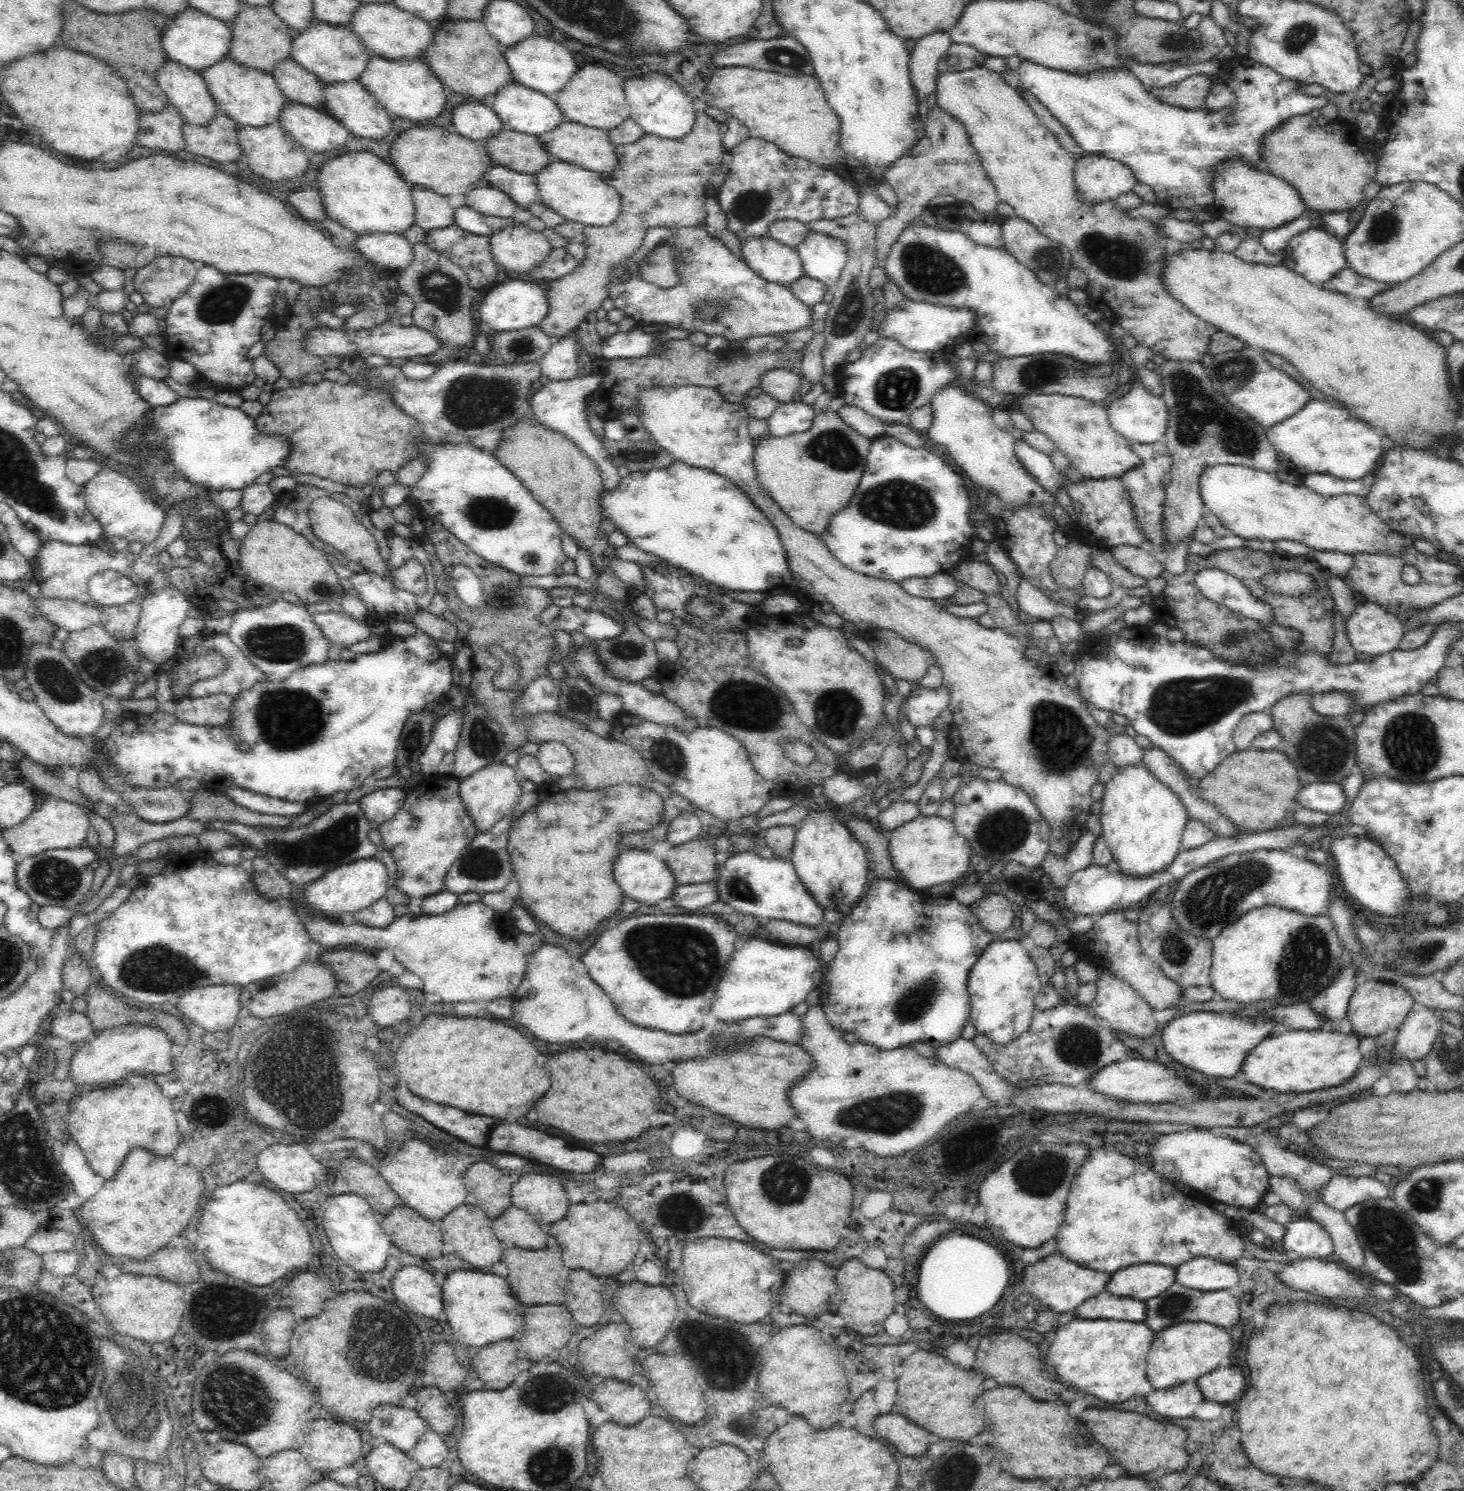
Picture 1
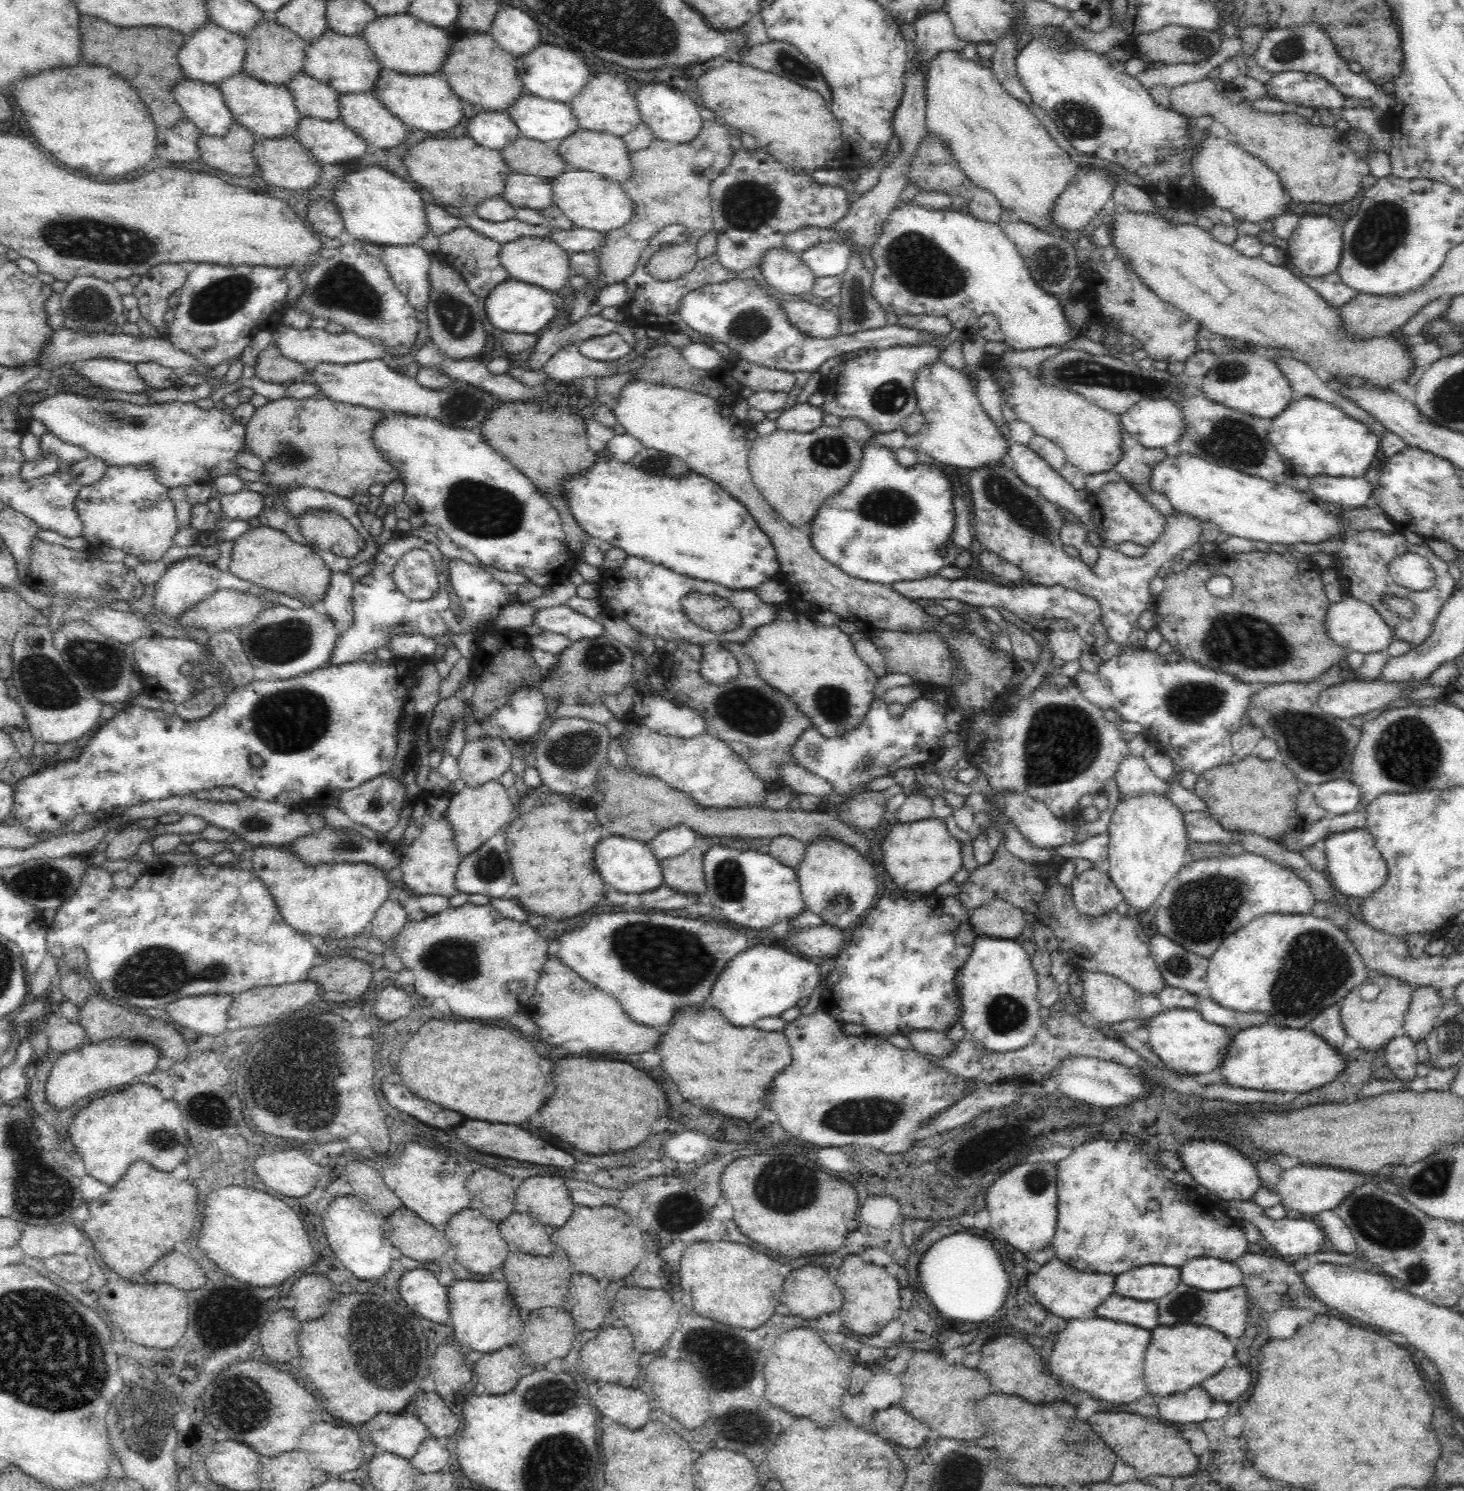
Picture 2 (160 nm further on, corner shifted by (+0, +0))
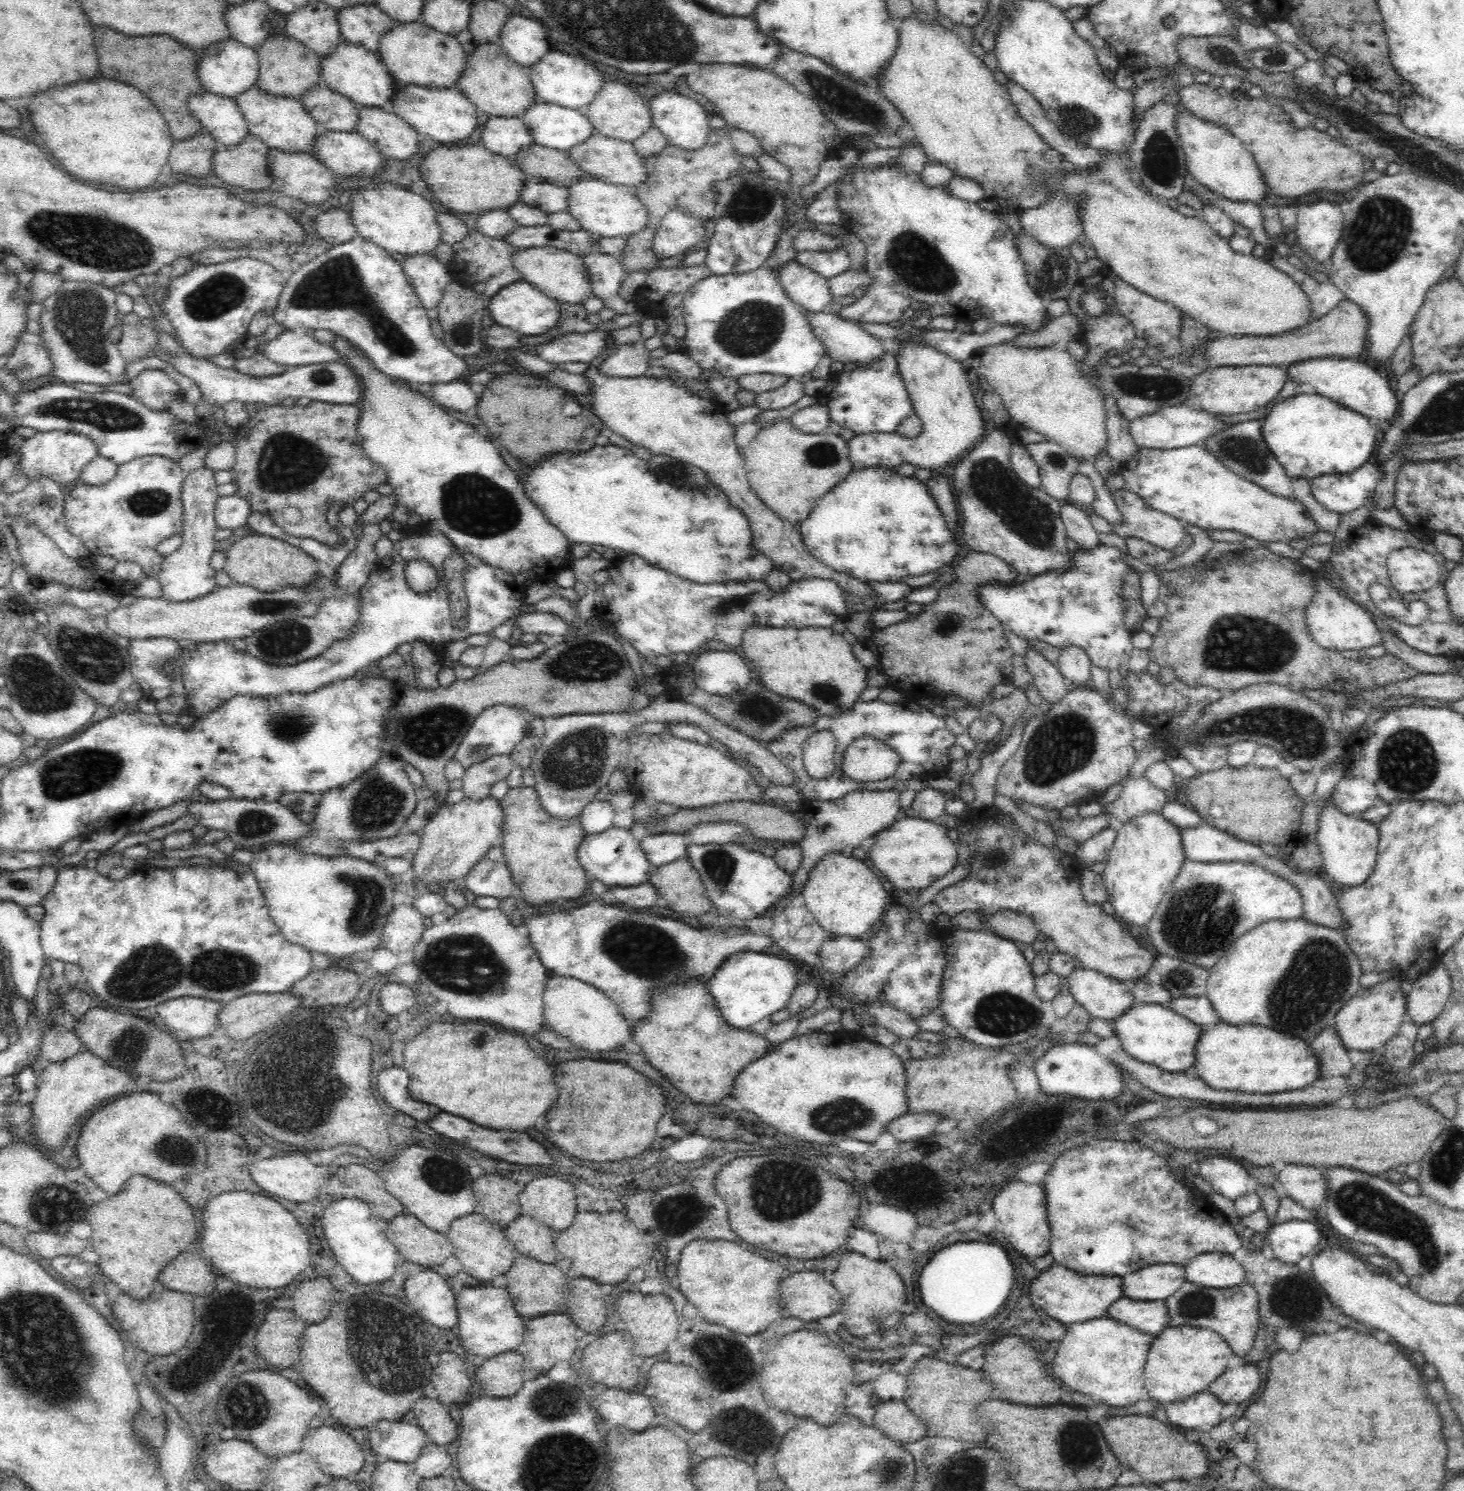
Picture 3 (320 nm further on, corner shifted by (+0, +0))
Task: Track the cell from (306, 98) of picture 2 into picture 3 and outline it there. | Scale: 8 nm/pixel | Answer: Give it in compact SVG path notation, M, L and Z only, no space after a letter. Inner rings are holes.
M323 84L312 87L301 96L304 108L322 131L356 132L358 105Z

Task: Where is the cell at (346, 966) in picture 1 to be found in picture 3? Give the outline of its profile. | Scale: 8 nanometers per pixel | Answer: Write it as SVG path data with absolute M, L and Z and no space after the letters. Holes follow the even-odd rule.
M312 970L308 976L294 982L288 993L300 997L302 1004L308 1004L308 1008L326 1004L348 1004L352 1002L352 998L356 998L361 981L352 970Z

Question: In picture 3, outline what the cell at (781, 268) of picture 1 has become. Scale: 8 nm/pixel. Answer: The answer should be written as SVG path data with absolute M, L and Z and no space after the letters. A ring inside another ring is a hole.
M790 261L777 271L777 279L786 294L803 311L812 313L829 311L836 298L831 293L828 281L823 276L804 267L798 261Z

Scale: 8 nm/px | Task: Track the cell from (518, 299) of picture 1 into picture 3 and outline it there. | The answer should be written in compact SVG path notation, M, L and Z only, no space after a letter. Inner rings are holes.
M524 280L502 287L488 300L489 322L498 323L526 336L546 333L560 320L560 302L546 296L537 286Z

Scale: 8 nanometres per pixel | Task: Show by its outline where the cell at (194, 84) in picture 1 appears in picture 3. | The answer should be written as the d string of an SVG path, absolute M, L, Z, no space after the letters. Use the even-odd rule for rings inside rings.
M204 90L189 98L188 108L219 146L239 145L250 135L248 123L233 98Z

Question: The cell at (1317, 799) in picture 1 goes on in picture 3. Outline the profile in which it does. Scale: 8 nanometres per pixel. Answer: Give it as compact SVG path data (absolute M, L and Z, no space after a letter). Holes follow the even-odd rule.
M1344 776L1334 787L1331 798L1346 814L1359 815L1379 800L1376 787L1362 777Z

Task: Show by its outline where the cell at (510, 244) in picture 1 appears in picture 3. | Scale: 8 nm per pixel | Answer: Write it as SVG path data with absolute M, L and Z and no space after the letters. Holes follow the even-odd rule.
M554 246L519 249L512 257L523 280L537 286L546 296L560 304L580 304L592 297L592 285L583 257Z

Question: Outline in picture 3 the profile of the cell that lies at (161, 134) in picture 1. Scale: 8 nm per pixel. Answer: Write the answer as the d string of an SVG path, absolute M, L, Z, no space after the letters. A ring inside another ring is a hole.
M204 130L188 140L174 141L168 159L169 172L199 178L212 176L212 159L218 146Z

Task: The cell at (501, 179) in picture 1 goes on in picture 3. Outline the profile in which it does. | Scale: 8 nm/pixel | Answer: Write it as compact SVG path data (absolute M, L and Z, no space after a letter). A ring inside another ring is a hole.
M528 176L519 200L530 206L540 207L547 214L558 214L568 212L568 195L569 190L566 187Z

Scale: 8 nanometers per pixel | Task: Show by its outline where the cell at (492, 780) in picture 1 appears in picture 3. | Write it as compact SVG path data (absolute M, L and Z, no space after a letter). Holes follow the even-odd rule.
M488 795L479 801L464 797L452 806L441 804L438 813L420 829L421 841L411 860L414 884L422 884L423 891L427 892L426 888L433 884L460 880L482 860L492 845L502 844L504 813L498 802Z

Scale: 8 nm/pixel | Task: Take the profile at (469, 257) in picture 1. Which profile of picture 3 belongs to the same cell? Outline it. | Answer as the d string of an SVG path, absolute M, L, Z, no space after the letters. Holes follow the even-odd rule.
M474 229L470 230L462 242L453 244L452 248L455 259L448 266L452 278L477 290L487 300L502 287L523 280L512 260L513 254L519 249L507 240L490 238Z

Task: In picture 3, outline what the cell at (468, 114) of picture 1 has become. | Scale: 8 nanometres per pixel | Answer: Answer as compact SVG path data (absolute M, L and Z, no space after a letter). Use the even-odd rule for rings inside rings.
M490 116L482 128L481 144L494 154L514 158L517 152L535 143L521 117Z

